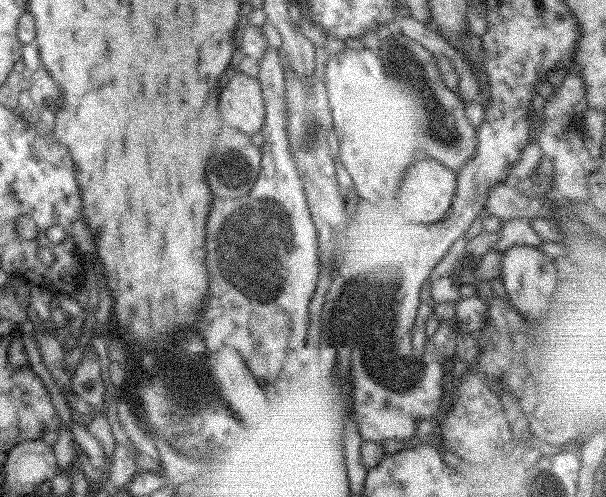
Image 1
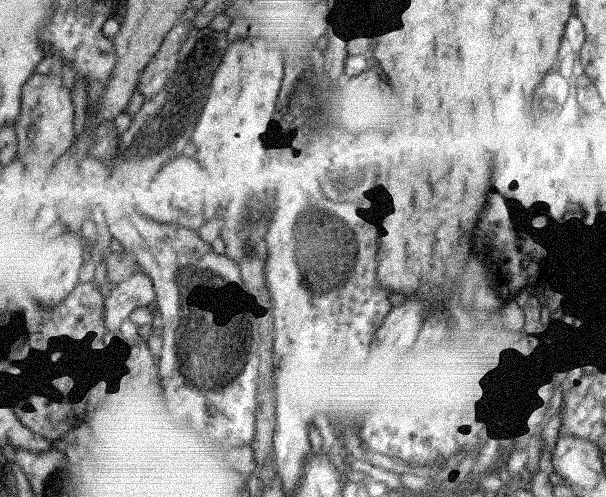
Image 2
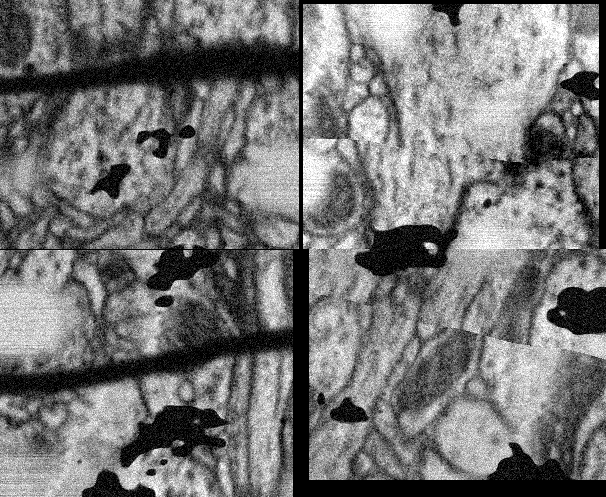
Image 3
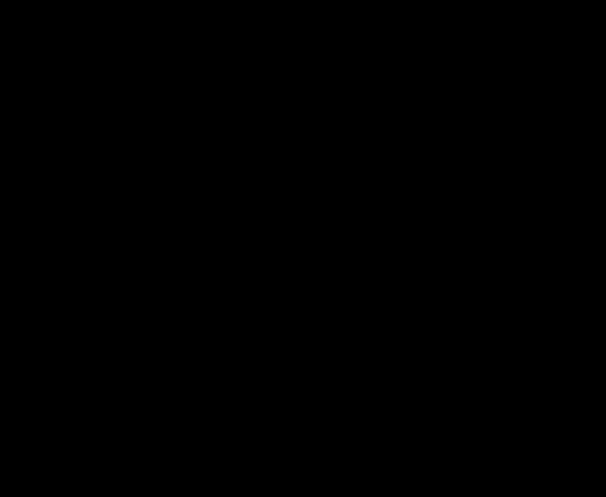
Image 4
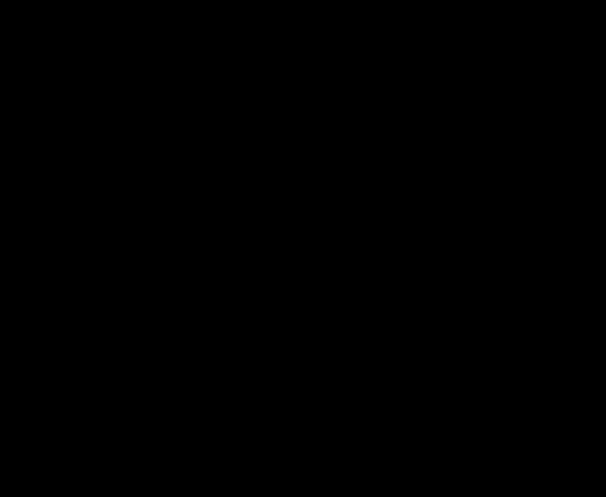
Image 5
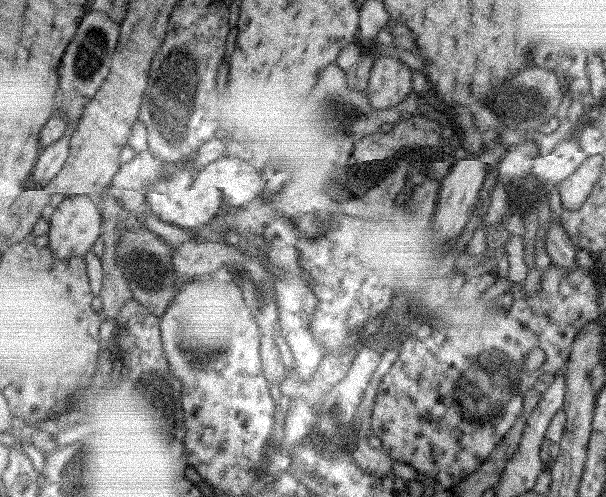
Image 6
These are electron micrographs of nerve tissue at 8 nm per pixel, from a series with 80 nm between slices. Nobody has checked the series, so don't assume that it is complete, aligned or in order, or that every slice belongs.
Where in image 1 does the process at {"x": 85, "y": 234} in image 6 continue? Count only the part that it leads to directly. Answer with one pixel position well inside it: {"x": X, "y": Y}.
{"x": 529, "y": 277}

